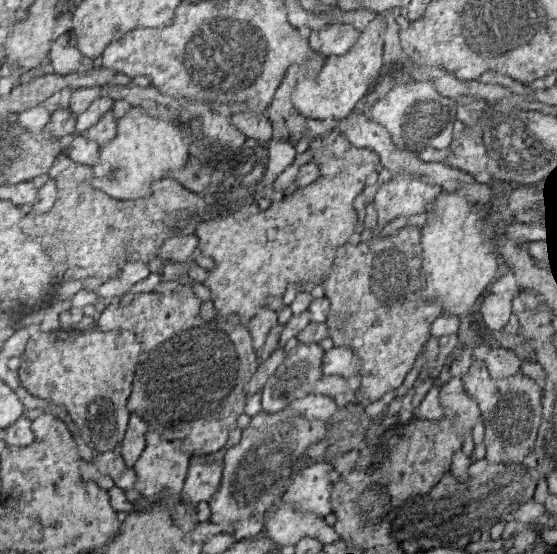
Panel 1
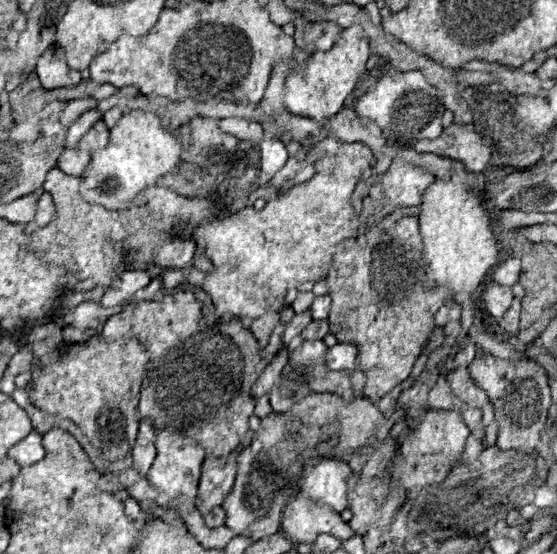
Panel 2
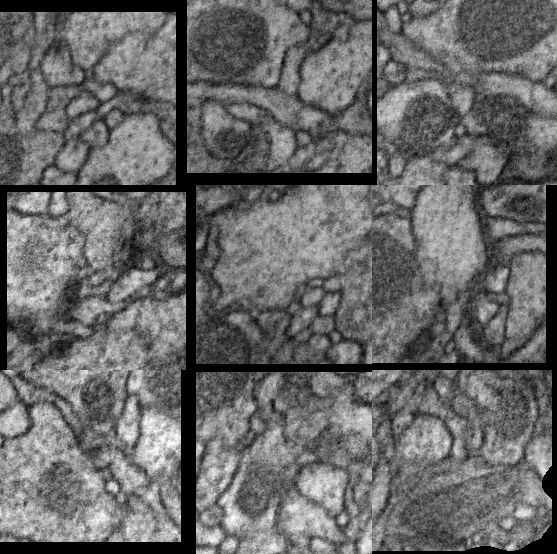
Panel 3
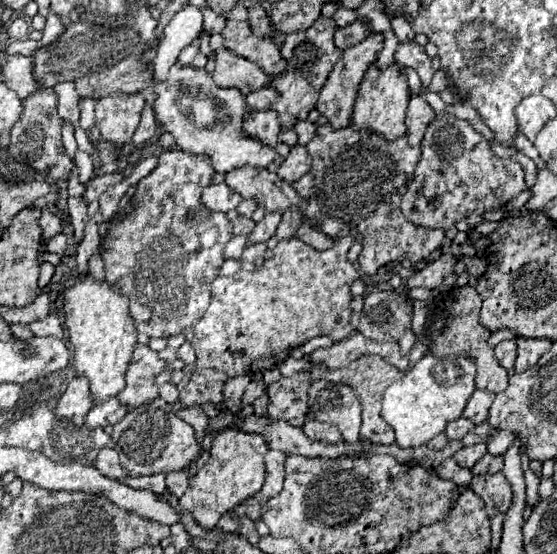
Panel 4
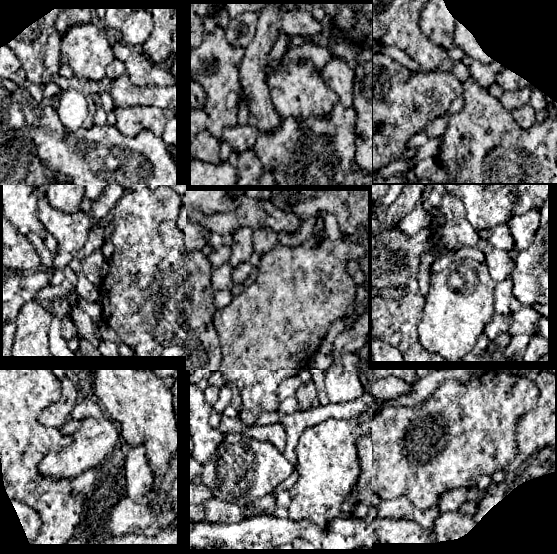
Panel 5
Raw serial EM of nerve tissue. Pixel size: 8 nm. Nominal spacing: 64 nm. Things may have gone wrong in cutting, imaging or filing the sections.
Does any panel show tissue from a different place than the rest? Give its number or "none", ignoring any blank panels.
none

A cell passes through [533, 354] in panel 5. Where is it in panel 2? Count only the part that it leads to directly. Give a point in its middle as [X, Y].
[54, 110]

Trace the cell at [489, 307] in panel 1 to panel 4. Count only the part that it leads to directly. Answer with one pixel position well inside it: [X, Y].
[57, 243]

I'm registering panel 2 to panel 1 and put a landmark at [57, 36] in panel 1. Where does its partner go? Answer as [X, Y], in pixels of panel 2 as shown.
[42, 51]

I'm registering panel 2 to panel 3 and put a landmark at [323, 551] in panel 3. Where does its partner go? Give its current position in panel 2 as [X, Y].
[330, 546]

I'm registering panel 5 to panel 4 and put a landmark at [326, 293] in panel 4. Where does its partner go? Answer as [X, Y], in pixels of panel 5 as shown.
[324, 277]

